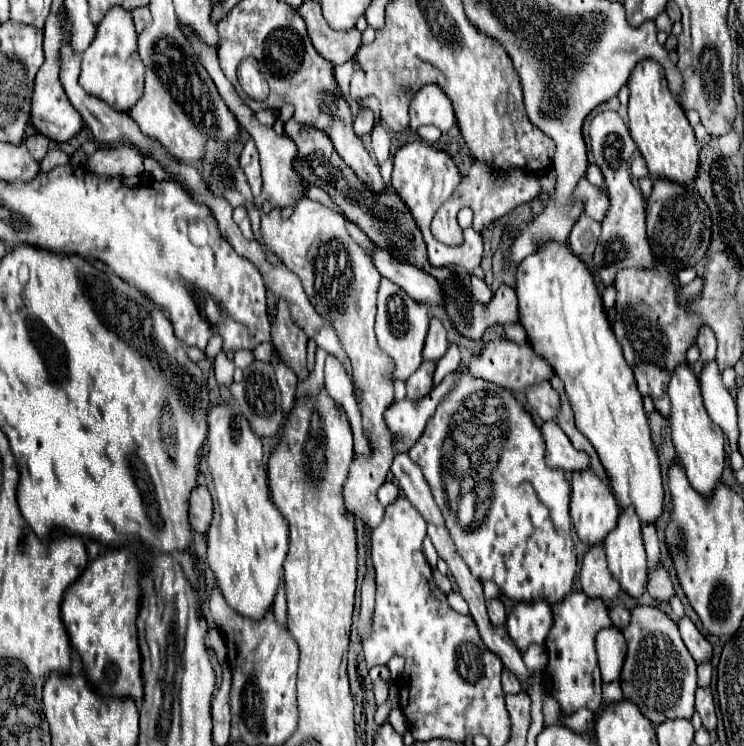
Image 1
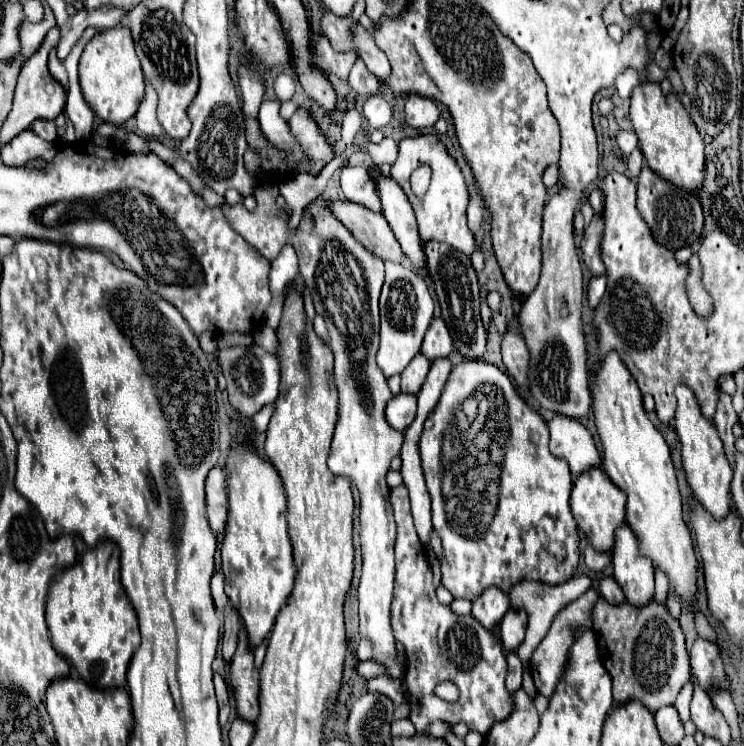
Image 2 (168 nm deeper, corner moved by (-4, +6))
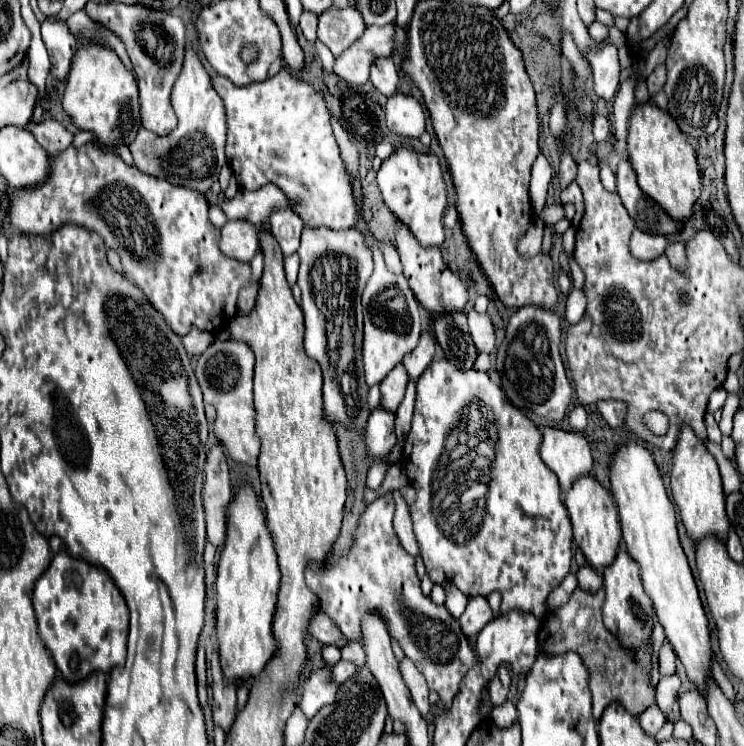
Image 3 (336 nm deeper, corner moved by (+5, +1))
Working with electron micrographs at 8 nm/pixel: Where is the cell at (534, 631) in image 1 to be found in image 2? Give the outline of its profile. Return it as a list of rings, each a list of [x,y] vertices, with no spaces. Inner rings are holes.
[[[509,609],[501,621],[501,643],[505,649],[515,651],[527,631],[527,613],[523,609]]]

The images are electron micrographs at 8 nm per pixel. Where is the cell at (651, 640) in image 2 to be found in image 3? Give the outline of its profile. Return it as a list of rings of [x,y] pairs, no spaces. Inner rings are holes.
[[[576,588],[564,606],[552,610],[548,616],[540,620],[538,646],[540,646],[540,652],[562,654],[572,650],[582,658],[584,666],[590,670],[592,710],[596,720],[600,720],[604,708],[610,702],[622,702],[622,706],[630,714],[638,716],[642,710],[646,710],[656,702],[654,688],[650,684],[650,674],[652,674],[650,644],[646,650],[638,650],[638,652],[624,650],[620,642],[602,624],[602,602],[604,602],[602,588],[594,594],[584,592],[582,588]]]

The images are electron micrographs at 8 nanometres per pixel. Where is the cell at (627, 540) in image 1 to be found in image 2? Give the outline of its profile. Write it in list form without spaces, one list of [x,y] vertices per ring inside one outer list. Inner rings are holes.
[[[625,523],[615,529],[615,545],[611,551],[613,577],[621,585],[631,605],[647,605],[653,597],[653,571],[651,559],[641,553],[639,539]]]

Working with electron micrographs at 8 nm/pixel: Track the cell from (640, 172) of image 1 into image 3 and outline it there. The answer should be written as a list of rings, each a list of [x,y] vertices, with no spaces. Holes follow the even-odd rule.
[[[596,114],[596,116],[594,116],[594,128],[592,128],[592,132],[594,132],[594,140],[596,140],[596,142],[608,140],[610,134],[612,134],[610,128],[612,128],[612,126],[610,126],[610,120],[608,120],[604,114]]]

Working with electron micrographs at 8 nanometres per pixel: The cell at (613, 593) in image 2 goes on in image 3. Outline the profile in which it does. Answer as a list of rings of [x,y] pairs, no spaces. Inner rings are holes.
[[[590,564],[580,566],[578,572],[576,572],[576,578],[578,578],[578,586],[582,590],[596,592],[598,588],[602,588],[602,576],[598,572],[594,572],[594,568]]]

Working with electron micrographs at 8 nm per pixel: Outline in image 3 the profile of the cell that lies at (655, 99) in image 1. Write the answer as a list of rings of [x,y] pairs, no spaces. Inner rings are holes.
[[[652,102],[632,110],[628,128],[628,156],[640,190],[654,198],[654,202],[658,202],[670,218],[676,218],[676,222],[688,220],[692,216],[694,202],[700,196],[700,170],[694,148],[688,144],[686,136],[678,130],[678,124],[668,112],[660,110]]]

